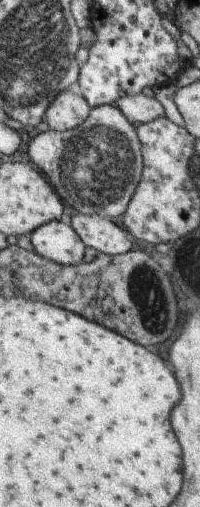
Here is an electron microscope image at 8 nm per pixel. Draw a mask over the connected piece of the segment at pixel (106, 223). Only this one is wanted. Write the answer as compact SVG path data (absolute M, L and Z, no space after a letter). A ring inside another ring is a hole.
M73 212L70 223L78 230L86 246L95 249L98 254L115 257L132 250L133 241L112 218Z

